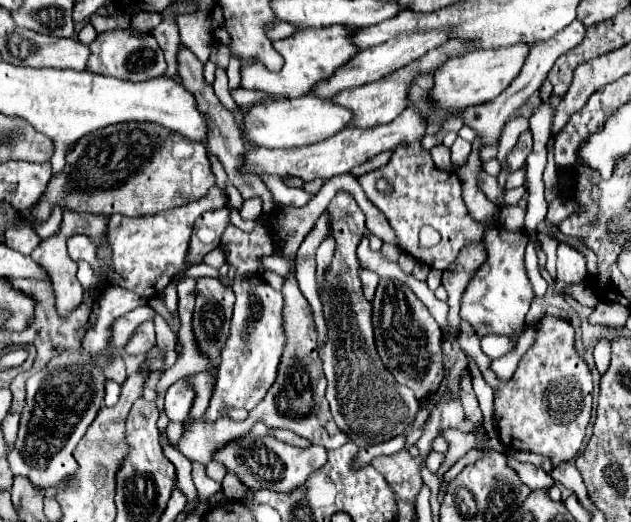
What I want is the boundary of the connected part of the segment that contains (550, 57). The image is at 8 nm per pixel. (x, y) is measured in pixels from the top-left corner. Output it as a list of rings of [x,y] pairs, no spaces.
[[[574,20],[572,24],[566,26],[566,30],[558,32],[558,34],[552,36],[550,40],[538,42],[538,44],[530,50],[530,54],[528,54],[528,58],[526,58],[522,70],[520,70],[520,74],[512,80],[512,84],[510,84],[496,100],[488,102],[488,104],[484,104],[484,106],[478,106],[478,108],[468,108],[468,110],[462,112],[466,126],[474,128],[474,130],[486,140],[486,144],[492,144],[492,142],[500,136],[504,124],[506,124],[508,118],[514,114],[514,110],[520,108],[520,106],[528,100],[528,96],[530,96],[532,92],[536,92],[536,90],[540,88],[540,84],[546,80],[546,76],[548,76],[552,64],[556,62],[556,58],[562,56],[564,52],[568,52],[570,48],[578,46],[578,44],[582,42],[582,36],[584,36],[584,24],[582,24],[580,20]]]

